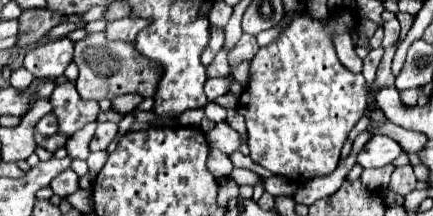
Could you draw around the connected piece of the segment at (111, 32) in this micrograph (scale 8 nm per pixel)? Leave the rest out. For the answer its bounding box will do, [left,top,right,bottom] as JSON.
[106,18,148,42]

